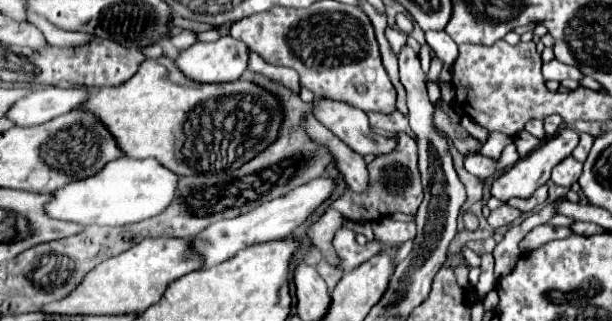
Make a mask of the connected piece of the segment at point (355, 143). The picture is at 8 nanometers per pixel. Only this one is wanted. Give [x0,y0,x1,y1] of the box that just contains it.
[313,97,395,155]

